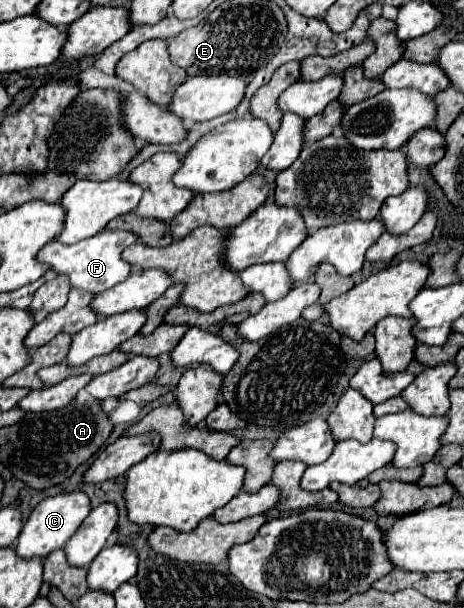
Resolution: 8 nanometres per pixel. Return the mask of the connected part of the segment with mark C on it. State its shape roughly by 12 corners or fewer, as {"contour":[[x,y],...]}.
{"contour":[[81,491],[43,499],[17,539],[19,557],[61,549],[91,511]]}

